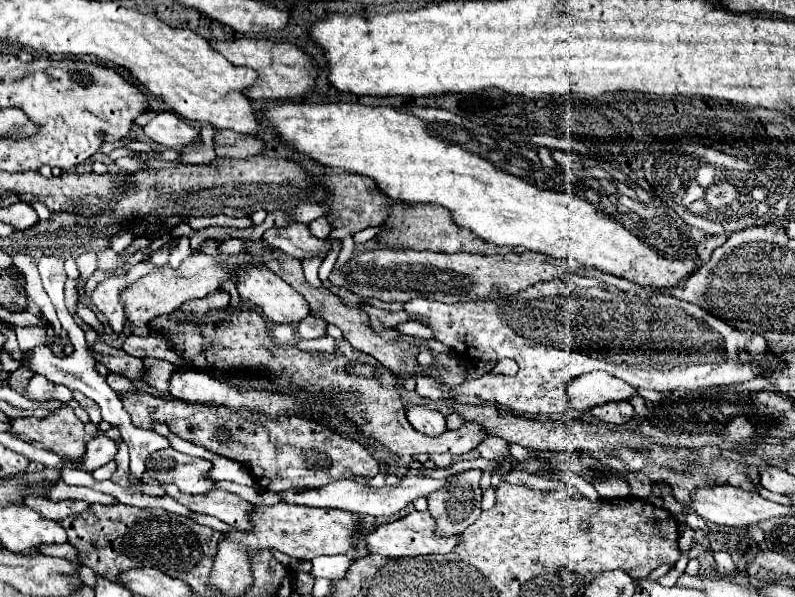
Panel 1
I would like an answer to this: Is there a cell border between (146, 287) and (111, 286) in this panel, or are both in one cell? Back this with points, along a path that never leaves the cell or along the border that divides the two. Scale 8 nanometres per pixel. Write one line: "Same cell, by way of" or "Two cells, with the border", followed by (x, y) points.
Two cells, with the border (129, 327), (129, 319), (125, 312), (124, 302), (121, 300), (121, 294), (135, 284), (138, 279), (155, 272), (157, 268)

